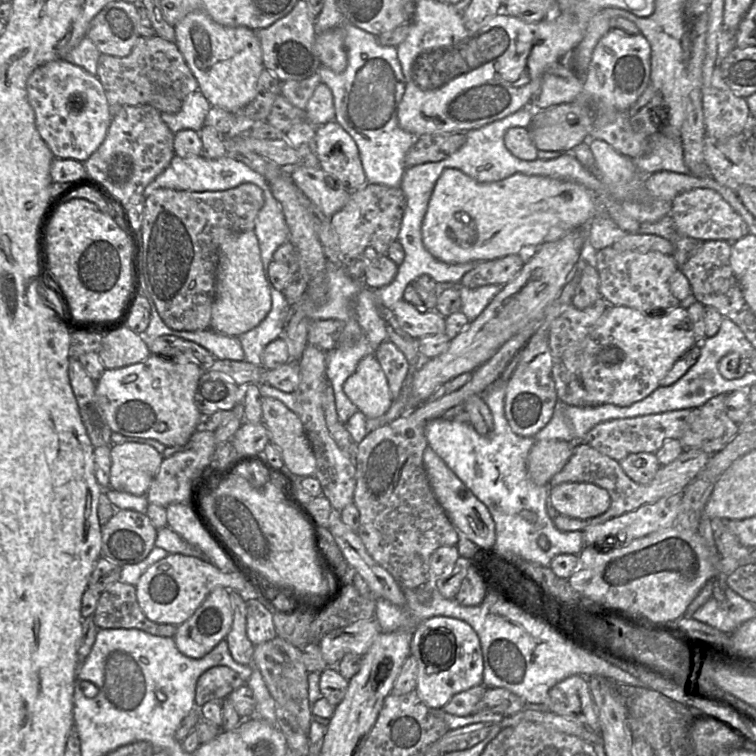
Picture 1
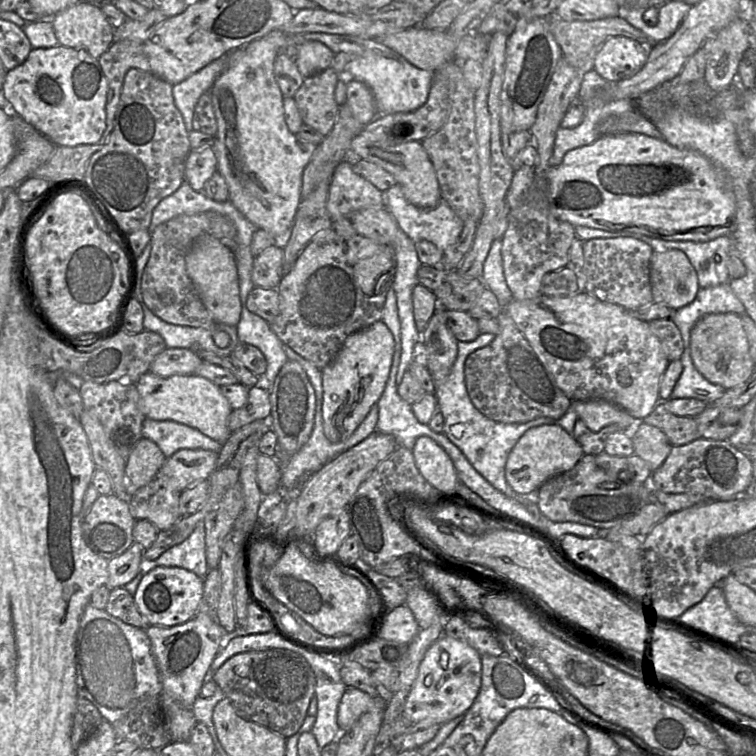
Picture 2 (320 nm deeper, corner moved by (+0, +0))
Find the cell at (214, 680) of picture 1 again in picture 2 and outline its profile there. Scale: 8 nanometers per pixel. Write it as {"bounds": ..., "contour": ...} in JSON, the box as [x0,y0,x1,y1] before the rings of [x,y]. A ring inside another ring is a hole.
{"bounds":[212,648,316,738],"contour":[[[269,648],[237,653],[212,675],[229,698],[236,713],[288,738],[302,726],[315,695],[316,676],[308,660],[287,648]]]}

